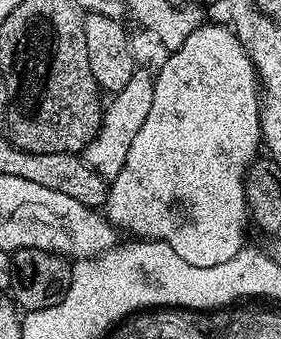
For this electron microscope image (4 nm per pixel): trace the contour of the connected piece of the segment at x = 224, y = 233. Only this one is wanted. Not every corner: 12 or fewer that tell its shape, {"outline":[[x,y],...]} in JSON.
{"outline":[[199,25],[154,77],[104,215],[179,251],[246,237],[252,59]]}

